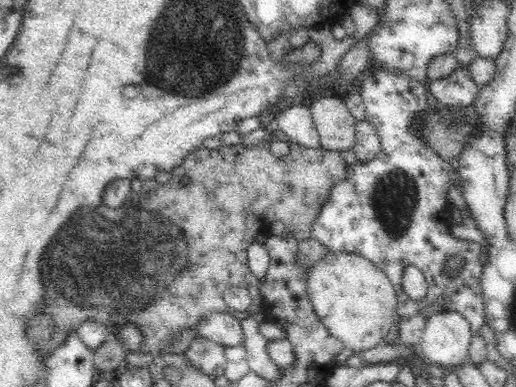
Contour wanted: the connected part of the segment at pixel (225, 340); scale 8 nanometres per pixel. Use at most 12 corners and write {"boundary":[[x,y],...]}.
{"boundary":[[210,312],[195,327],[198,336],[224,348],[243,346],[232,312]]}

